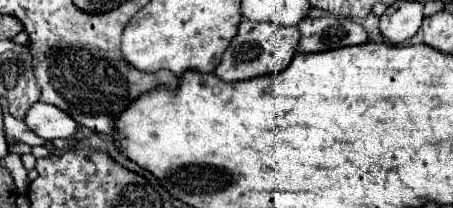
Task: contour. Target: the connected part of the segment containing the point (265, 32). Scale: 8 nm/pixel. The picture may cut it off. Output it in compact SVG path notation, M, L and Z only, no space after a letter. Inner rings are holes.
M242 21L238 27L236 37L230 41L228 49L222 55L220 65L216 67L216 75L230 83L230 81L242 81L242 79L252 79L260 75L272 75L284 71L292 57L296 55L296 45L298 45L300 33L298 27L286 27L286 25L276 25L276 23L254 23L254 21Z

